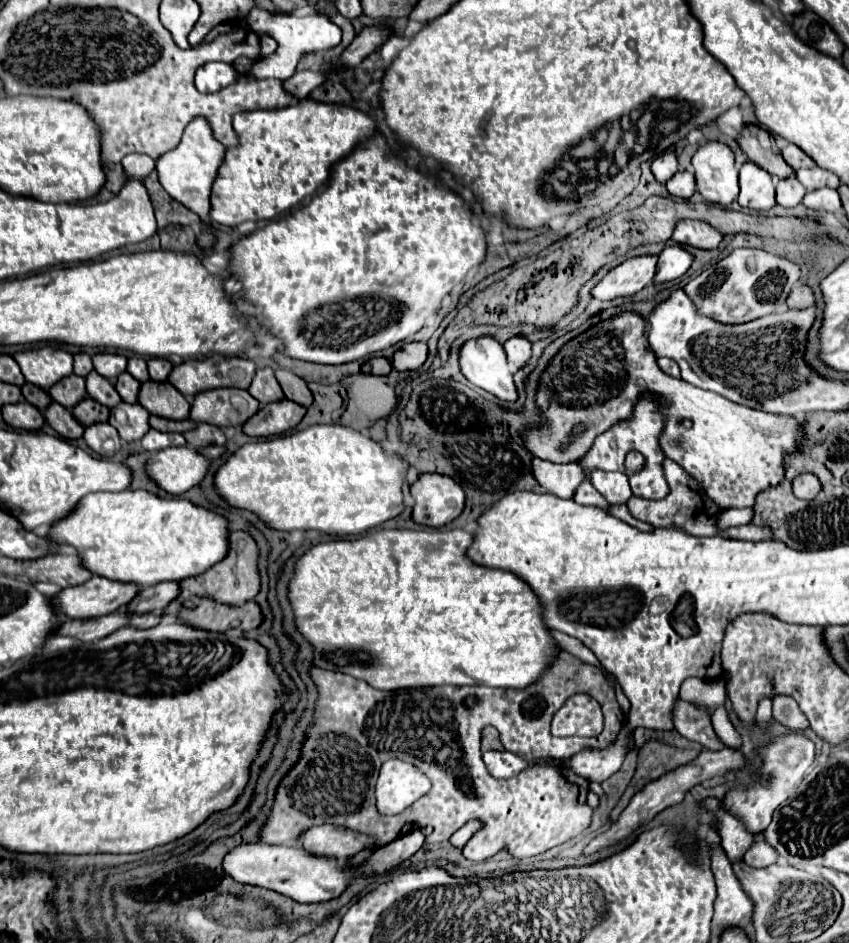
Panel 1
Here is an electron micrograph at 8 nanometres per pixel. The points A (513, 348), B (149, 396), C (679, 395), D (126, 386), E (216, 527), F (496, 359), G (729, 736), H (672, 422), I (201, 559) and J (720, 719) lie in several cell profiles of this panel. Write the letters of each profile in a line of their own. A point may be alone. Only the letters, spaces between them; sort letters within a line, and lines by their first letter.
A
B
C H
D
E I
F
G J

